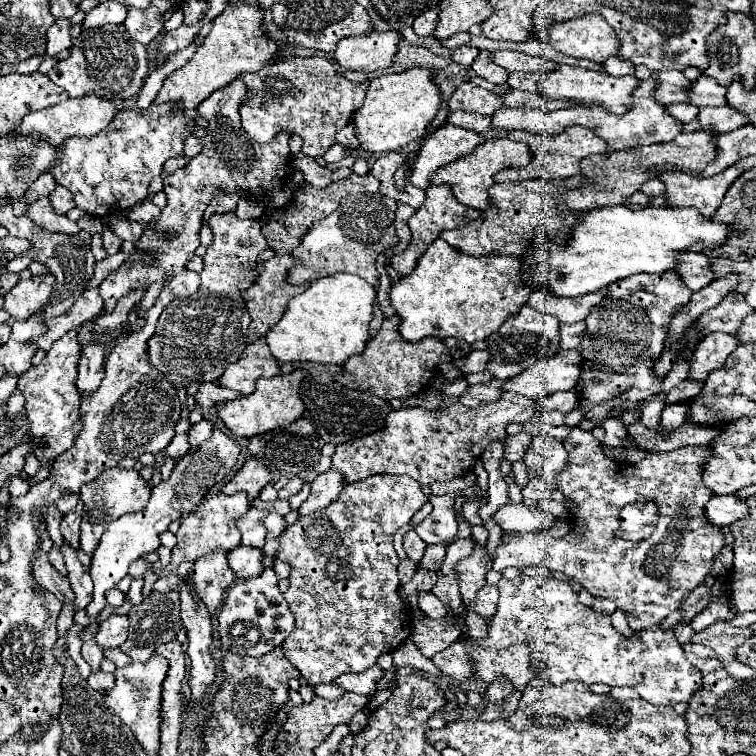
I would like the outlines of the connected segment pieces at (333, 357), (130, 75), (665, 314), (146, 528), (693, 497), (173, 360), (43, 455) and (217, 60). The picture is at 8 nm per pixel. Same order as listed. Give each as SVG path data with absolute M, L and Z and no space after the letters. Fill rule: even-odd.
M349 273L319 277L307 289L293 297L285 315L267 333L267 345L277 361L317 361L341 365L351 355L363 353L373 319L375 287L365 279Z
M123 25L97 27L83 31L65 61L59 61L47 75L59 87L63 87L69 97L99 95L109 101L123 101L139 93L143 79L147 77L147 51L141 43L133 41Z
M673 271L663 275L631 275L607 285L605 291L607 297L603 297L603 303L593 307L591 315L585 319L587 335L583 335L579 345L583 371L575 385L575 391L579 393L577 409L583 411L585 419L595 421L597 425L605 423L615 407L627 401L647 399L661 389L661 381L651 375L653 361L663 351L663 339L677 307L685 305L693 295Z
M214 429L212 436L197 451L189 451L185 457L179 459L169 481L161 481L159 485L153 487L149 503L143 511L129 513L129 515L123 515L123 517L107 523L107 531L101 535L101 543L91 557L89 573L93 577L95 591L93 591L93 601L85 607L85 613L91 619L91 625L83 627L83 631L79 633L81 639L95 637L97 627L99 627L99 613L107 605L105 593L111 587L115 587L115 583L121 577L125 577L129 563L137 561L141 555L145 555L149 551L155 551L161 545L159 533L167 531L171 521L177 521L177 519L181 519L181 515L193 511L197 507L197 503L205 497L205 493L211 487L219 485L231 473L233 465L237 463L239 451L241 451L241 447L237 441L223 435L220 430Z
M581 427L571 429L563 447L569 459L563 473L559 473L557 489L565 495L565 503L575 507L577 515L571 517L571 523L583 521L583 533L569 531L559 539L541 533L511 533L507 543L499 543L493 569L539 565L561 571L593 595L615 601L625 611L633 631L661 623L681 607L693 587L705 581L715 555L723 547L723 531L709 525L703 515L703 507L713 493L703 485L701 471L711 453L707 447L691 445L665 453L647 453L639 463L615 461L605 457L601 443ZM643 499L659 507L659 521L649 539L631 543L617 535L619 511Z
M235 213L213 215L209 219L213 243L203 257L199 291L173 299L157 321L155 335L147 341L147 361L163 371L177 389L191 389L195 383L215 381L229 363L235 363L247 345L249 311L245 307L241 287L249 287L255 279L251 267L257 255L267 249L259 221L239 221Z
M71 329L63 335L51 351L45 355L41 365L31 367L19 379L19 391L25 397L25 411L27 421L31 423L31 437L37 441L35 457L43 467L53 471L53 461L57 455L67 451L82 429L79 417L79 393L75 387L77 379L77 361L81 357L81 345L77 343L77 329Z
M241 1L229 3L227 9L215 19L211 33L205 37L205 43L195 51L195 55L163 81L155 103L171 103L173 109L177 107L179 111L195 109L203 99L231 83L239 73L259 71L265 63L275 59L279 45L267 39L261 19L263 11L257 5Z

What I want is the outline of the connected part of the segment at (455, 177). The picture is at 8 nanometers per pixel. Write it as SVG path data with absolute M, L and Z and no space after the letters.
M507 137L501 139L489 139L485 143L481 143L473 153L467 153L463 157L459 157L455 163L449 163L447 167L439 167L439 171L435 171L431 175L431 183L433 185L449 185L455 199L467 207L485 211L489 207L489 193L487 189L493 185L493 175L499 173L501 169L507 167L521 167L521 165L529 165L531 161L531 153L527 149L527 143L515 143Z

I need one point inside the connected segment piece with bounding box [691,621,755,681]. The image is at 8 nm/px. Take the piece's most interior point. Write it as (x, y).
(722, 638)

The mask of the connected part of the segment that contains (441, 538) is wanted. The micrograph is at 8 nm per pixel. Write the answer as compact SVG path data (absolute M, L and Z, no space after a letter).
M429 495L433 511L415 527L417 535L427 543L445 543L451 545L457 539L457 519L453 515L455 495Z

